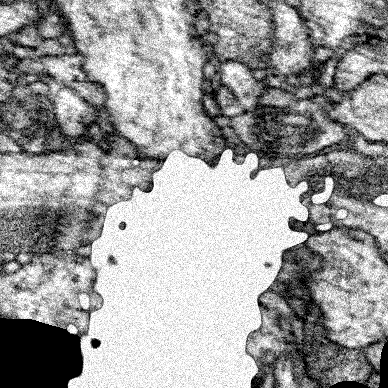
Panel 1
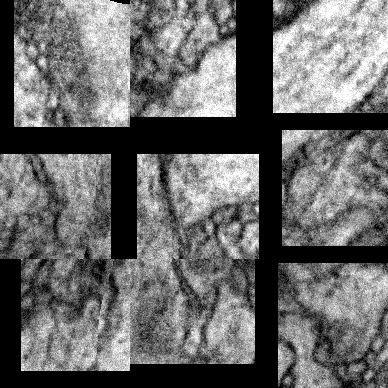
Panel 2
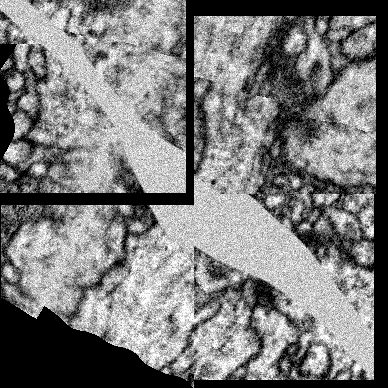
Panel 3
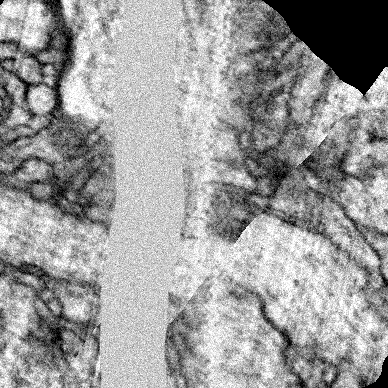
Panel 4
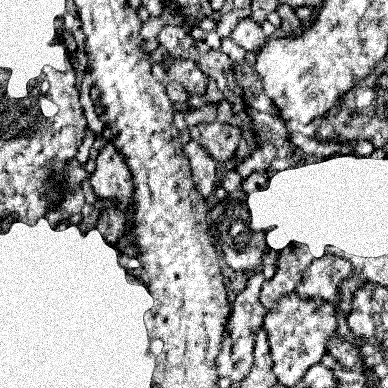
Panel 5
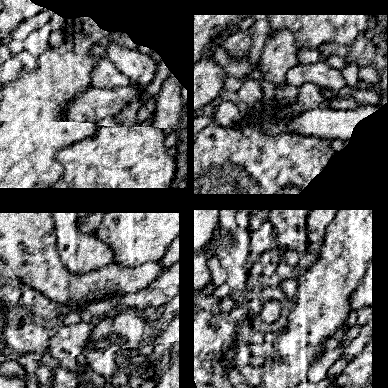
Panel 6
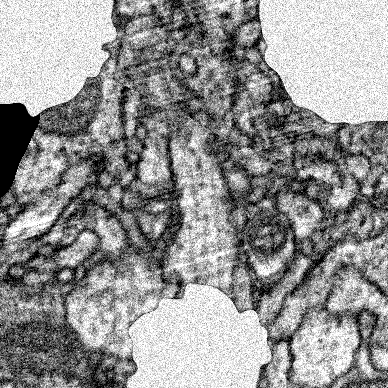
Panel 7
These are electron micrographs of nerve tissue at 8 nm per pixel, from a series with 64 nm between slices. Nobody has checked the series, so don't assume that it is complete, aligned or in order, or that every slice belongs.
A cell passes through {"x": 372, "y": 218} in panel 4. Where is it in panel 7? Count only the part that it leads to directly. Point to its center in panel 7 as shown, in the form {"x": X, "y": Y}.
{"x": 324, "y": 347}

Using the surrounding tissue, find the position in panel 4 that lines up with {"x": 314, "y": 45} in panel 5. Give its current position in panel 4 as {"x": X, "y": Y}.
{"x": 90, "y": 54}

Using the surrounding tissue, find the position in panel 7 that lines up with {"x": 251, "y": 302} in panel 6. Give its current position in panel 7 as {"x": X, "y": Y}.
{"x": 209, "y": 60}

